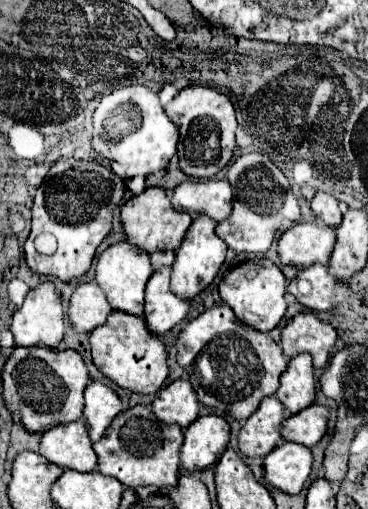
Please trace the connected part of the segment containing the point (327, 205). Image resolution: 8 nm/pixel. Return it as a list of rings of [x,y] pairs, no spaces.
[[[317,192],[315,198],[311,200],[311,210],[327,226],[337,228],[341,224],[341,218],[343,216],[341,216],[341,210],[339,210],[339,200],[335,196],[331,196],[331,194]]]

